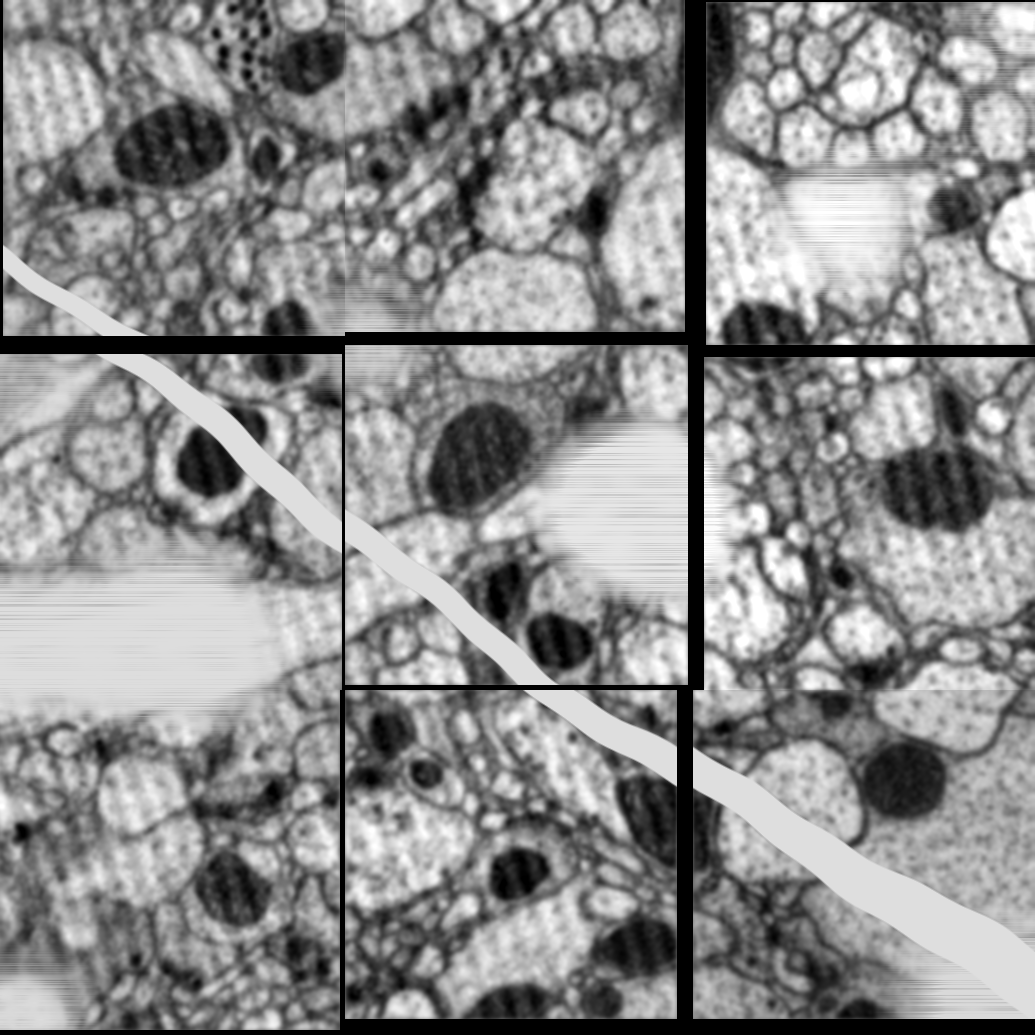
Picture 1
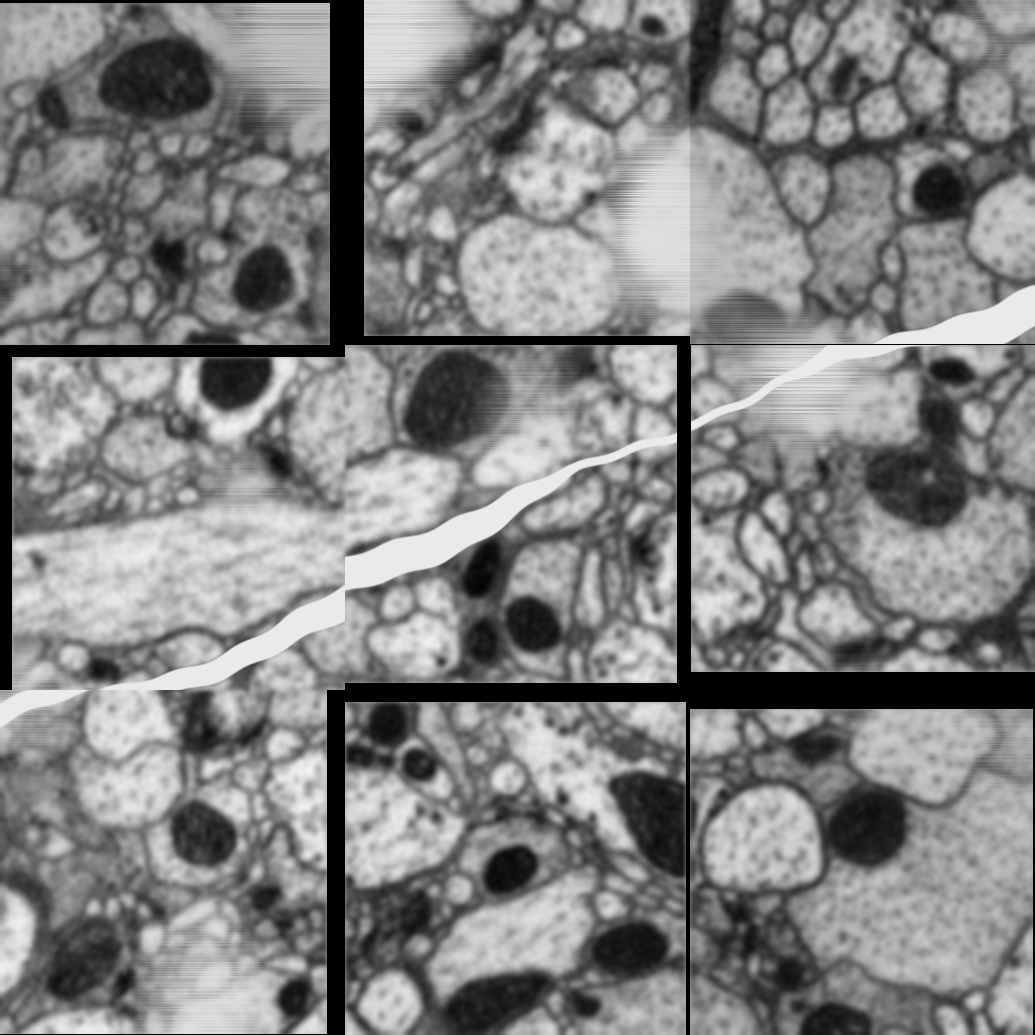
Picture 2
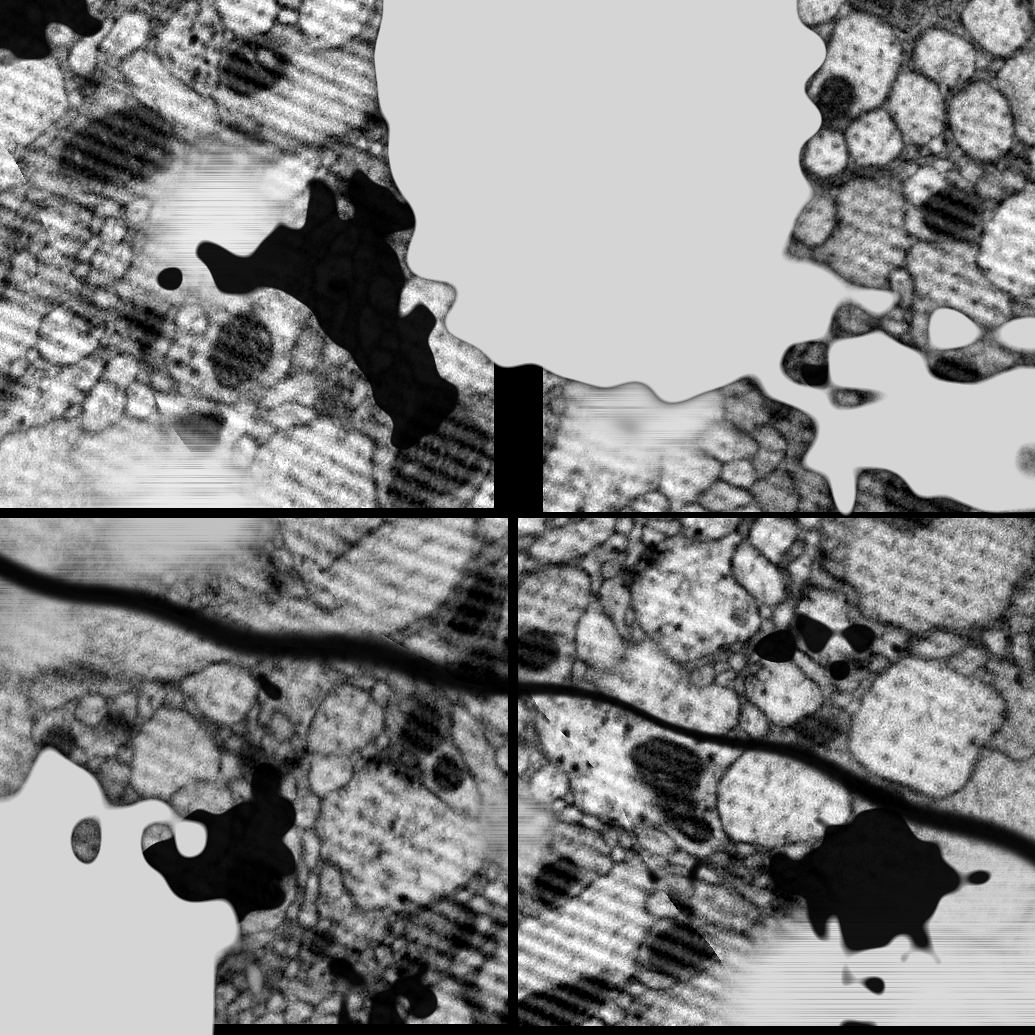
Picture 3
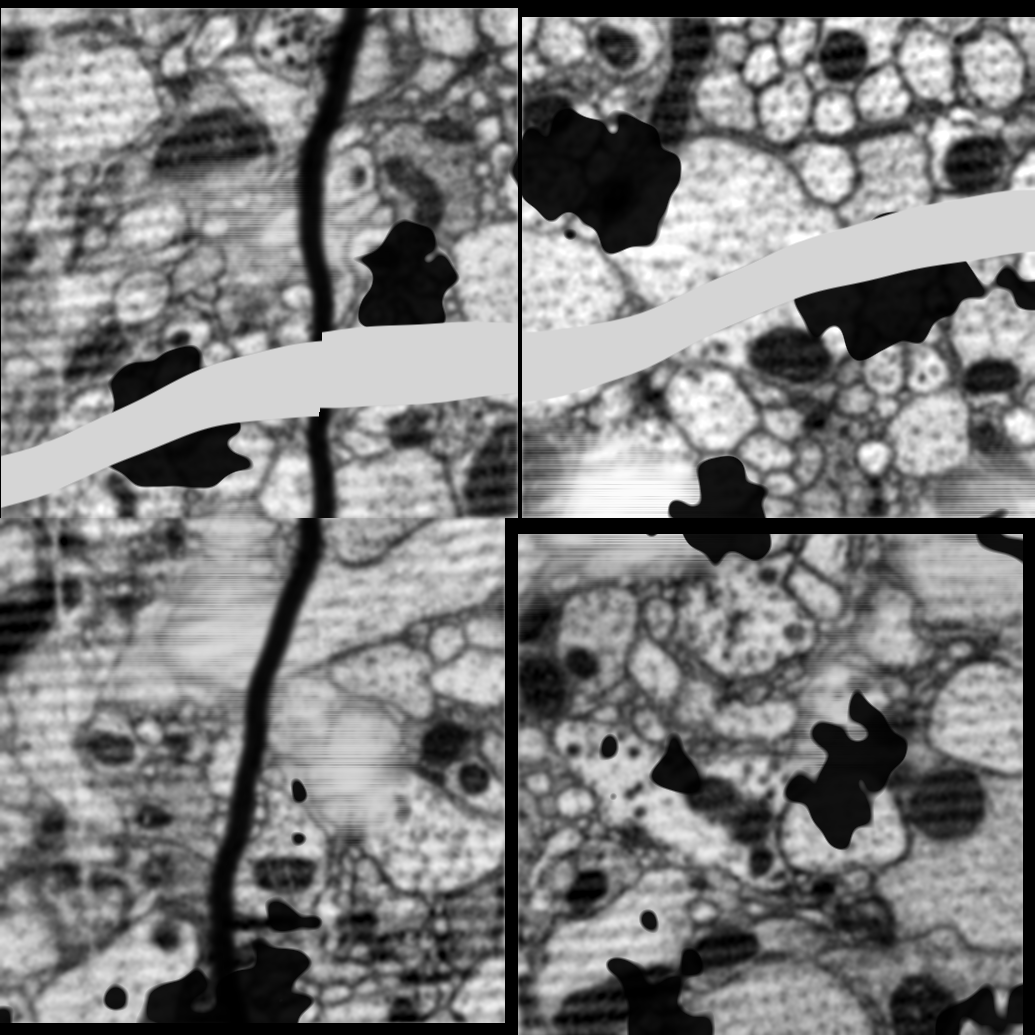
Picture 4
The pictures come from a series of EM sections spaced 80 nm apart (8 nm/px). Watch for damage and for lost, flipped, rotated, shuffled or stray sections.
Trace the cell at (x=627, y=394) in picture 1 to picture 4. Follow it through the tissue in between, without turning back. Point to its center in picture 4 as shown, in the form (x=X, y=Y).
(x=708, y=401)

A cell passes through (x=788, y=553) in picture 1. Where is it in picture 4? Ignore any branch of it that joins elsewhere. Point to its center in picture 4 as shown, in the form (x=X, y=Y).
(x=825, y=601)

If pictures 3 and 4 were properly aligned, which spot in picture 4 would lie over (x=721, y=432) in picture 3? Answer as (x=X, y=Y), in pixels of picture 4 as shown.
(x=753, y=442)

